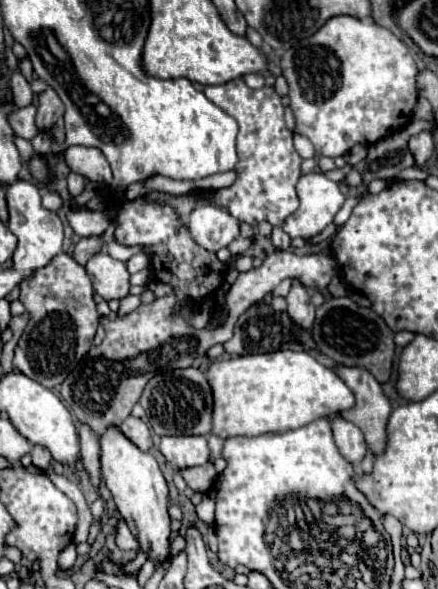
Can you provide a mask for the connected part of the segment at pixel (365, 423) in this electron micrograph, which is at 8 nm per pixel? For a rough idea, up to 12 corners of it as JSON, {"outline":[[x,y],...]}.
{"outline":[[359,367],[337,375],[357,405],[341,417],[357,425],[373,455],[385,453],[389,399]]}

